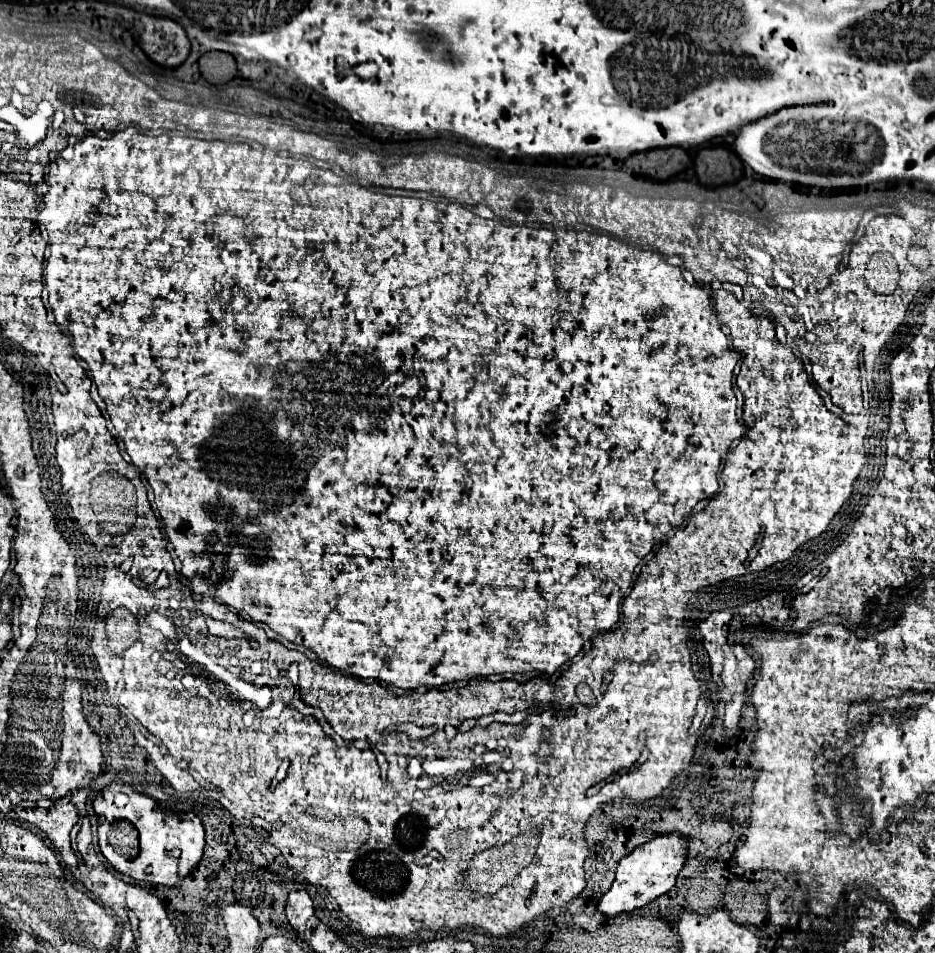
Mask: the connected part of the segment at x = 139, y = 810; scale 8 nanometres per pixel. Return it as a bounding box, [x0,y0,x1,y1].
[94,783,204,887]

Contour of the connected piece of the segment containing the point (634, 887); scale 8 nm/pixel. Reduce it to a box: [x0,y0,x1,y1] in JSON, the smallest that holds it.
[598,831,688,917]

